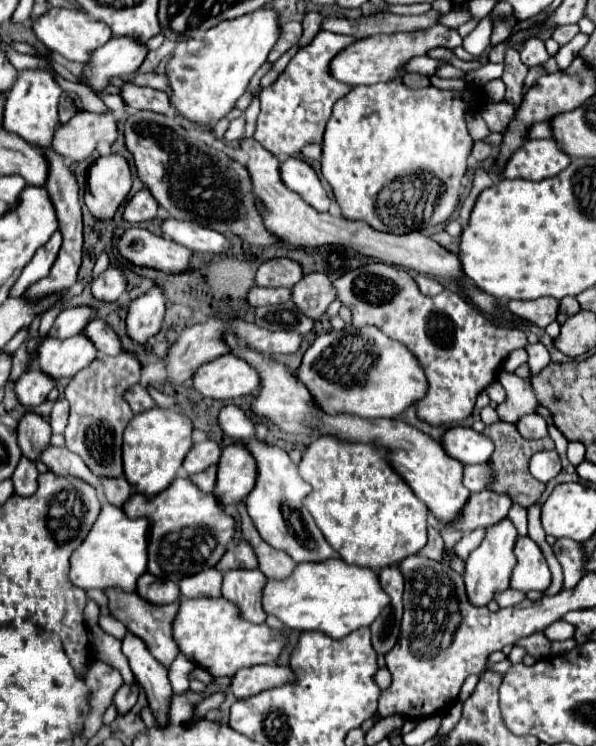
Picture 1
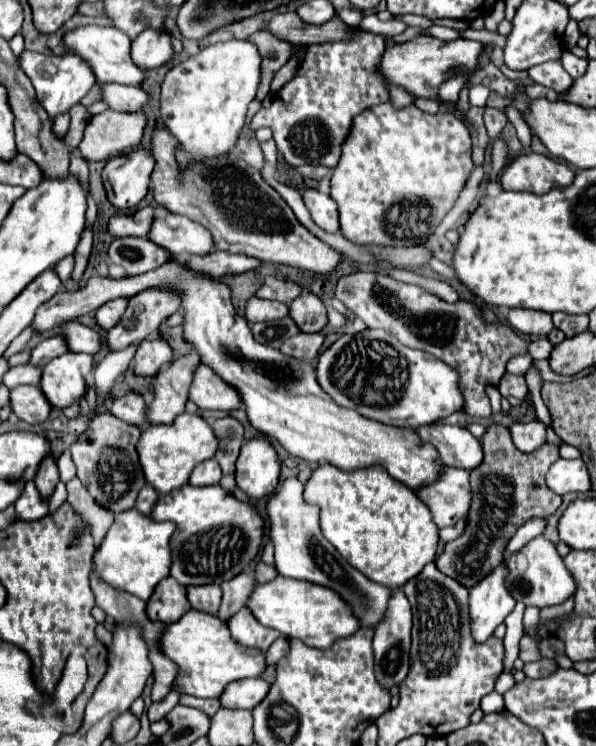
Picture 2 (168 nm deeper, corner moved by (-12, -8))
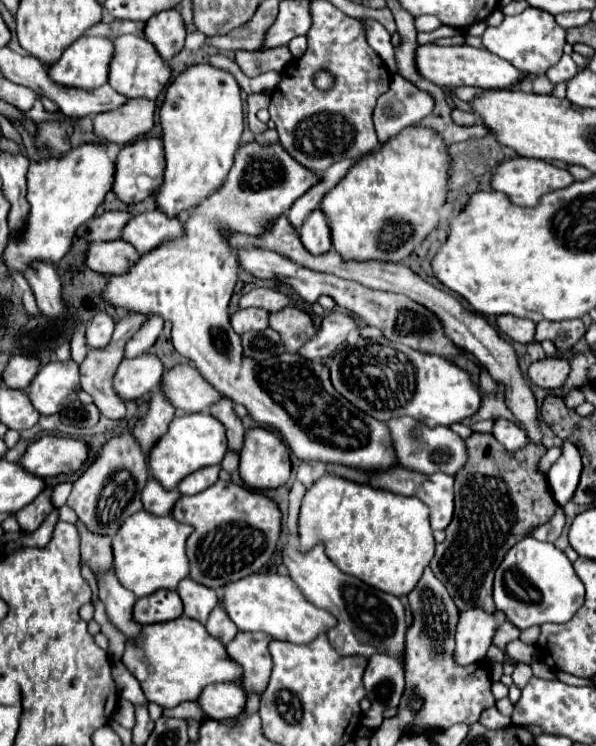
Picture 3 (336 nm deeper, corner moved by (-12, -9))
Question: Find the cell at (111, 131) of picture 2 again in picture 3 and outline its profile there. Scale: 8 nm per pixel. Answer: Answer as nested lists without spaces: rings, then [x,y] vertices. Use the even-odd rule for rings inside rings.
[[[128,99],[122,107],[94,117],[94,133],[110,143],[128,145],[144,137],[154,125],[156,103],[150,99]]]

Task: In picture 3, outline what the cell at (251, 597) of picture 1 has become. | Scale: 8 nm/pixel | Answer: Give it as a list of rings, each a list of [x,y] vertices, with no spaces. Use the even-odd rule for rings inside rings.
[[[238,633],[226,647],[228,657],[242,667],[240,685],[244,687],[246,695],[262,695],[268,685],[272,671],[272,657],[268,651],[270,641],[272,639],[264,633]]]

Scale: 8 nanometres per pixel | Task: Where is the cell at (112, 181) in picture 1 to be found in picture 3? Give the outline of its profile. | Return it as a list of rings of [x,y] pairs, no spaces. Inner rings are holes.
[[[144,137],[138,139],[130,145],[126,145],[116,159],[116,179],[114,179],[114,193],[118,195],[120,201],[124,203],[140,203],[142,199],[146,199],[148,195],[156,193],[162,185],[162,173],[164,173],[164,149],[162,149],[162,141],[156,137]],[[146,177],[148,183],[142,185],[140,179]]]

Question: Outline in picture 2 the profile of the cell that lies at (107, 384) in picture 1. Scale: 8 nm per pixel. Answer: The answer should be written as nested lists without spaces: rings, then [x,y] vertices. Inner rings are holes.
[[[106,412],[96,416],[70,448],[76,470],[78,470],[76,472],[78,478],[88,486],[90,494],[112,512],[124,512],[134,508],[136,496],[140,488],[146,484],[142,476],[142,468],[138,464],[138,454],[134,448],[138,438],[140,438],[138,426],[132,426],[116,418],[114,414]]]

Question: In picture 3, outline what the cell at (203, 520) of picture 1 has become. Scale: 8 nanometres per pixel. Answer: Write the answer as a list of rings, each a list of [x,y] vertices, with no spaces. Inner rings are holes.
[[[220,479],[198,495],[180,497],[172,517],[194,527],[194,533],[186,543],[190,579],[212,589],[258,573],[276,553],[282,531],[282,513],[270,497]]]

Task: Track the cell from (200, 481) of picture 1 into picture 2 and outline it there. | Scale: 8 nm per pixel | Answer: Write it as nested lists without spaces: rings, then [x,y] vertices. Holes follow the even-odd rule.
[[[222,418],[218,420],[216,426],[216,438],[218,438],[218,450],[216,450],[216,460],[220,462],[222,474],[234,474],[234,464],[240,454],[242,446],[242,424],[236,422],[234,418]],[[230,422],[230,424],[228,424]]]

